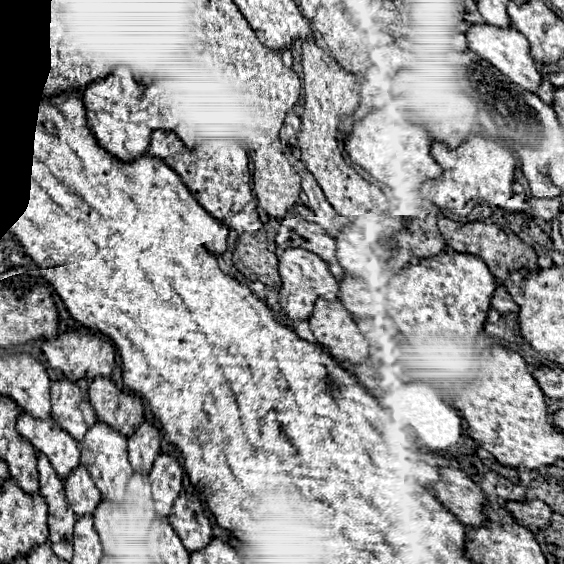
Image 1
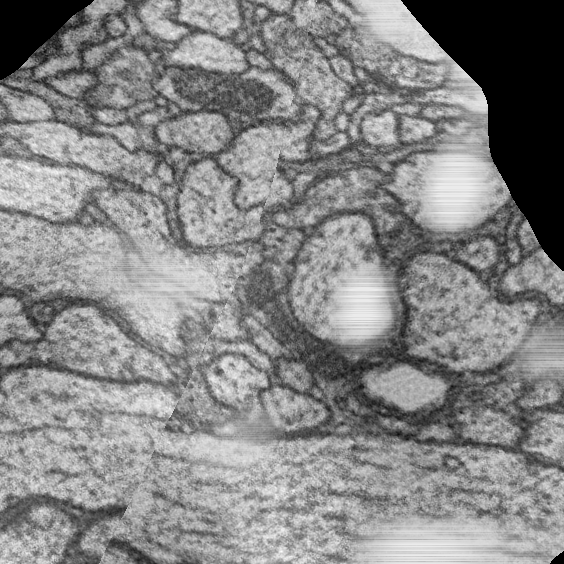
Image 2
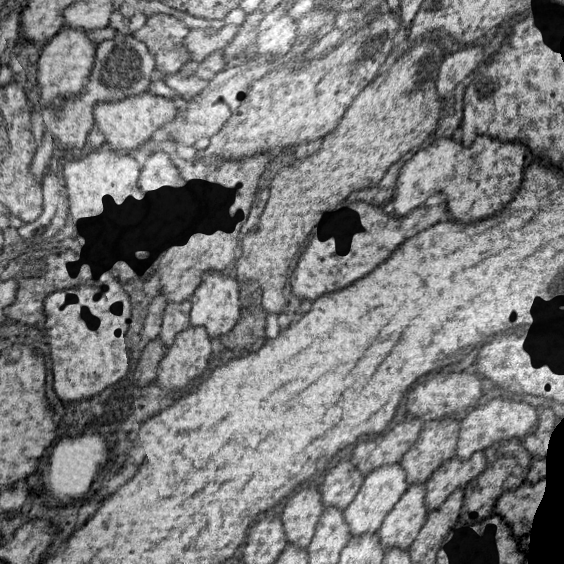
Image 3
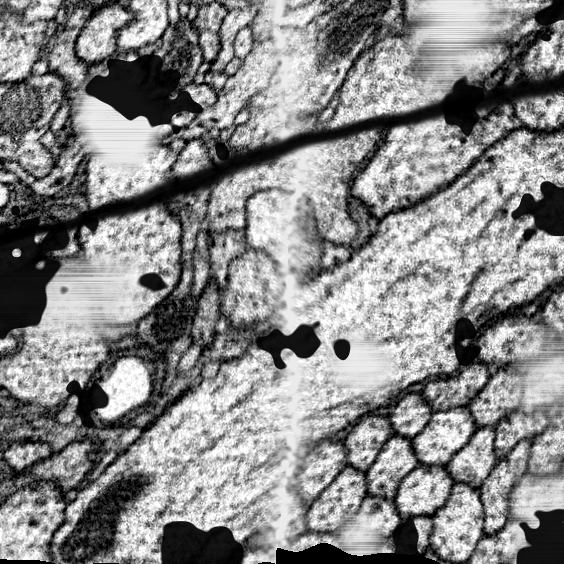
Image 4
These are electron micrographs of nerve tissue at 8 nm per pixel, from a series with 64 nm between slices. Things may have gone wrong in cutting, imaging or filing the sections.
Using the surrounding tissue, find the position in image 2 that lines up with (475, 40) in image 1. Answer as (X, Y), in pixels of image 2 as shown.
(167, 64)

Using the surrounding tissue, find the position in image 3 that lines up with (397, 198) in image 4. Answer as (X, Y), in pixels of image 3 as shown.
(328, 279)

